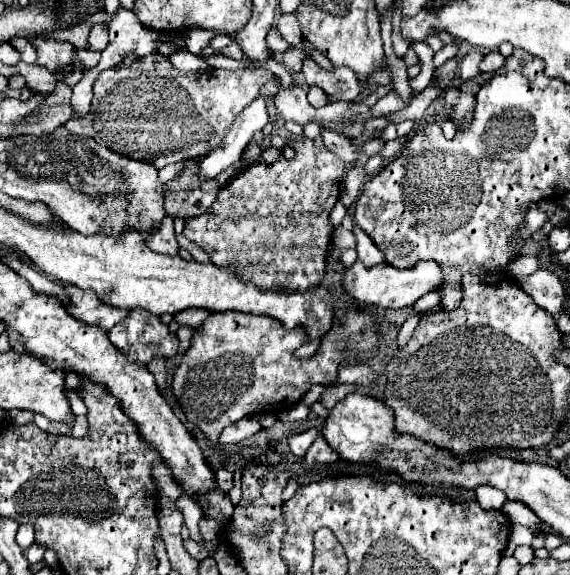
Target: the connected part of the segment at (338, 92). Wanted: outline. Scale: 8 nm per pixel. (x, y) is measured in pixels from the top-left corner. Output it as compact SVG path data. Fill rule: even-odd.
M307 57L305 63L303 63L303 75L305 75L307 85L319 87L323 93L327 93L329 97L333 97L337 101L353 103L359 97L357 79L347 67L325 71L315 61L311 61Z

